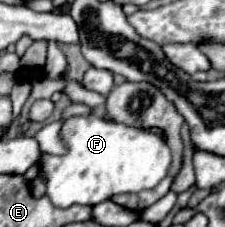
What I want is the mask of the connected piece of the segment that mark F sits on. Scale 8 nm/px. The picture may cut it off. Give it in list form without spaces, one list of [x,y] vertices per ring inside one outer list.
[[[97,115],[67,119],[61,137],[69,147],[67,155],[45,155],[41,159],[47,197],[55,207],[69,207],[73,203],[97,205],[119,193],[153,189],[167,175],[171,163],[171,151],[159,135],[105,121]]]

